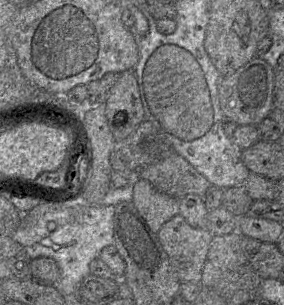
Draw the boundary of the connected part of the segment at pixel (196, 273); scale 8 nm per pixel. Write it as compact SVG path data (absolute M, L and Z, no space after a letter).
M180 214L165 222L156 235L178 279L181 282L200 284L203 267L214 235L206 227L190 226Z

